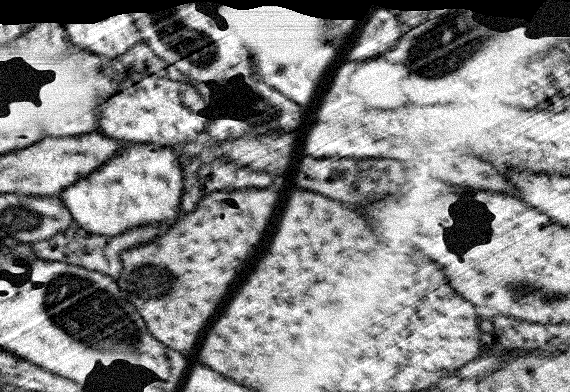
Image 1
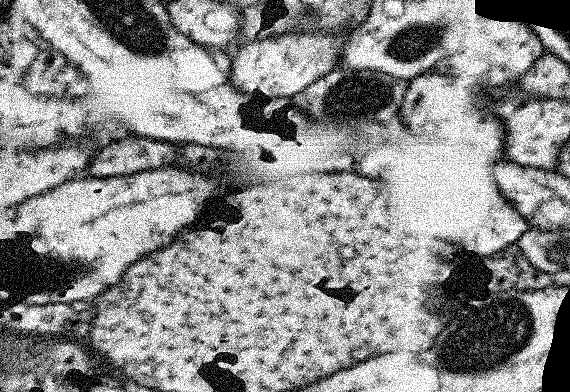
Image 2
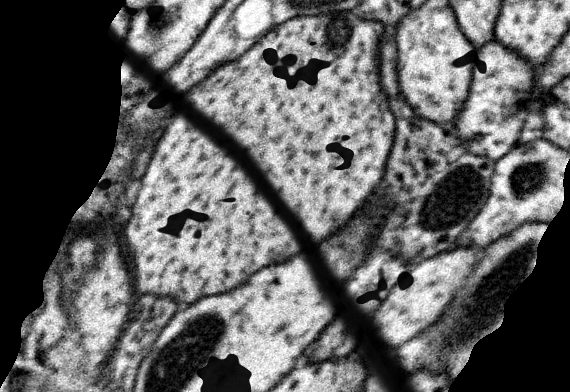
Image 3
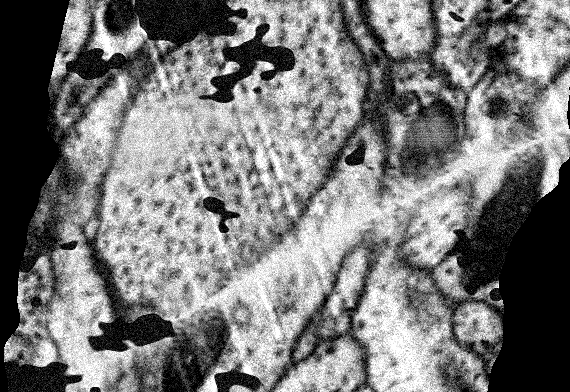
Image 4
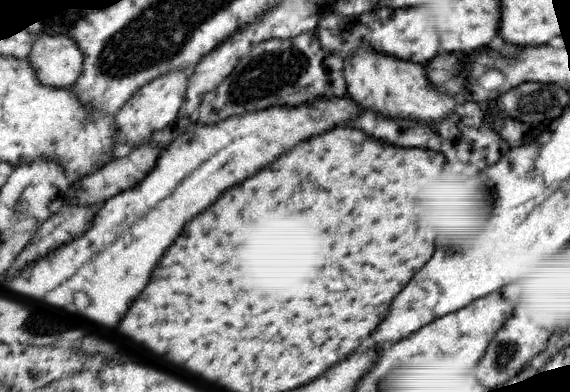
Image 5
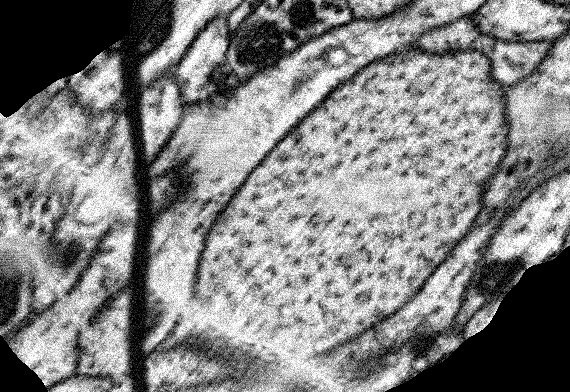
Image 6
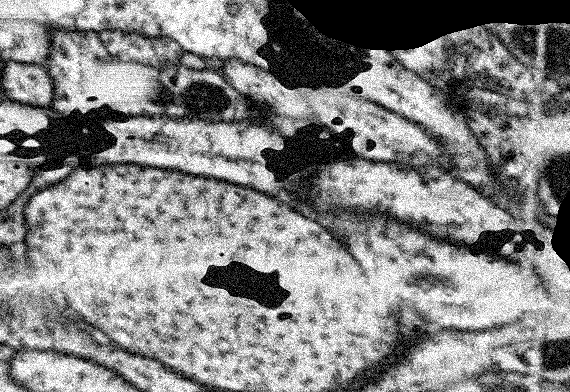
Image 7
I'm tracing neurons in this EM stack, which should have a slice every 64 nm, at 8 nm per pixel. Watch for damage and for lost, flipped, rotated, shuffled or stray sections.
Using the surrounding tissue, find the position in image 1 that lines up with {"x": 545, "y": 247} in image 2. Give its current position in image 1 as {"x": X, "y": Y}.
{"x": 37, "y": 215}

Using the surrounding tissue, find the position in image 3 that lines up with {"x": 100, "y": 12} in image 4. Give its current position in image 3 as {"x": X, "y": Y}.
{"x": 139, "y": 22}

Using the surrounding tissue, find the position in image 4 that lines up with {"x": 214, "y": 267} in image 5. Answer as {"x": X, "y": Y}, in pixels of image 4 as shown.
{"x": 252, "y": 191}

